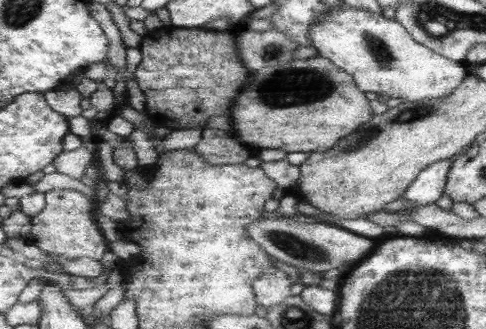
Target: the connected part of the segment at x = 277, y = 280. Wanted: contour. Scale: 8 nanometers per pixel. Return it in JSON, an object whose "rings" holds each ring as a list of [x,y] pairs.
{"rings":[[[272,266],[265,271],[261,278],[255,281],[256,301],[269,310],[291,296],[293,283],[283,270]]]}

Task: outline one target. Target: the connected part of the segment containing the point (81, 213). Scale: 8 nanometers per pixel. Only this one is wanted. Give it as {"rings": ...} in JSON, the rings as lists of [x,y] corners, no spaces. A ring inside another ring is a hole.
{"rings":[[[53,190],[52,192],[45,193],[45,197],[45,210],[41,214],[31,218],[31,231],[25,240],[38,246],[42,251],[53,253],[64,259],[75,260],[89,257],[90,259],[101,260],[103,254],[109,251],[109,242],[105,239],[105,236],[95,221],[94,212],[97,210],[97,204],[77,190]]]}

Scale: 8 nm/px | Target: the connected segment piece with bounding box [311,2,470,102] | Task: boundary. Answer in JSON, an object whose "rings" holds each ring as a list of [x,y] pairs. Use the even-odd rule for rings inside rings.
{"rings":[[[345,2],[338,11],[329,11],[312,24],[311,39],[318,55],[351,74],[360,90],[401,98],[403,102],[449,96],[470,75],[465,63],[449,60],[421,45],[396,18],[350,7]]]}

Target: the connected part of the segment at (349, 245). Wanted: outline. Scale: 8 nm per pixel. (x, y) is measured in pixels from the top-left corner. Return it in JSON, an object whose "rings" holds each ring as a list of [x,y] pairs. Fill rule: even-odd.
{"rings":[[[263,219],[248,226],[252,236],[271,256],[296,268],[306,268],[315,272],[325,272],[342,266],[356,266],[372,255],[375,242],[367,237],[357,235],[332,223],[303,223],[293,219]]]}

